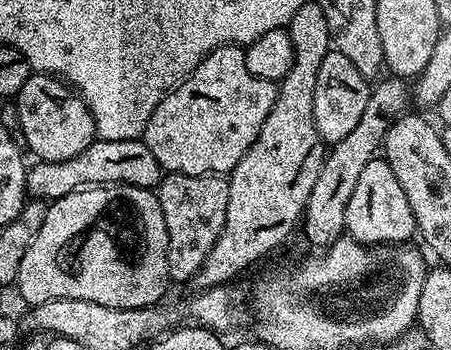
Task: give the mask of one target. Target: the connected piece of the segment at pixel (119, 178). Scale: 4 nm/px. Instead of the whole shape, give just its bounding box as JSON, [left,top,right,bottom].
[27,138,165,202]

